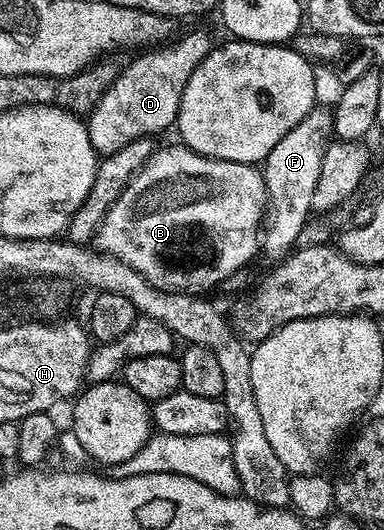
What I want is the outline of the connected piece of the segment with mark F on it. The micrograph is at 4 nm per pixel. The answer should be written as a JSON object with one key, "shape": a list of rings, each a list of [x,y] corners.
{"shape":[[[316,106],[305,120],[291,129],[277,142],[263,163],[266,180],[268,213],[261,234],[261,244],[266,252],[288,253],[297,243],[301,228],[312,213],[312,200],[321,163],[334,135],[334,113],[327,107]]]}

